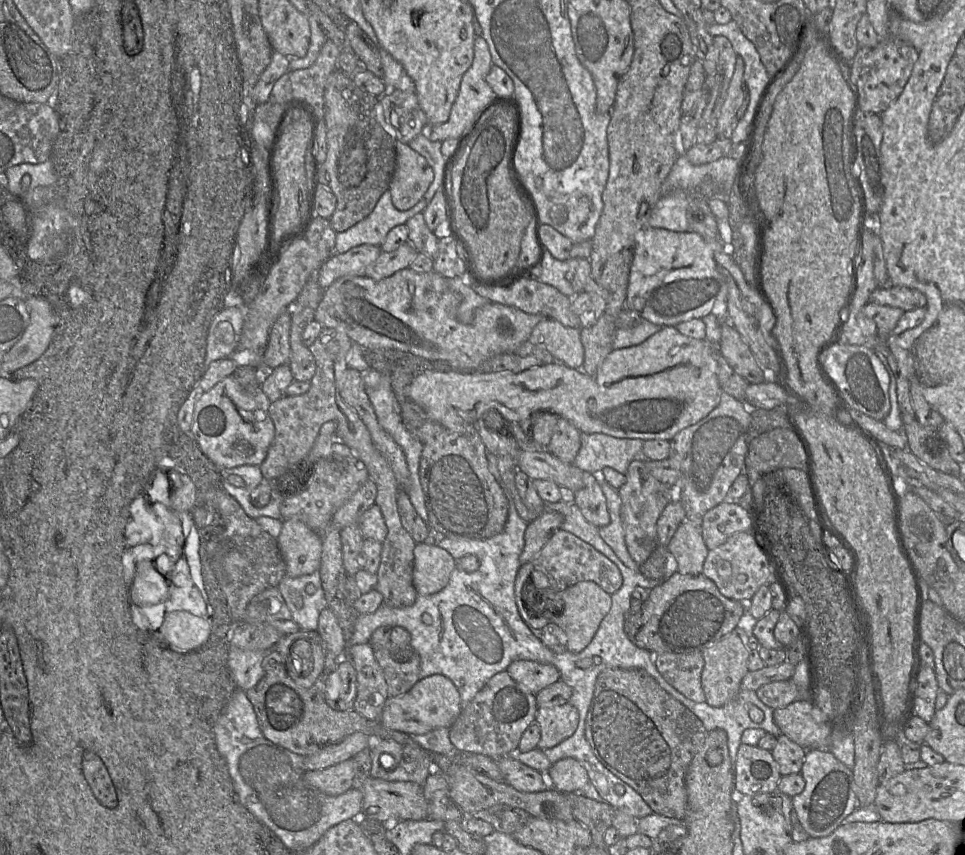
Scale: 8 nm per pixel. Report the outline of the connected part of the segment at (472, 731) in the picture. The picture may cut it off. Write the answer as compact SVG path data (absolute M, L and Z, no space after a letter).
M506 670L491 677L449 728L449 739L460 752L476 753L492 759L507 757L518 748L523 732L535 722L536 697L518 684Z

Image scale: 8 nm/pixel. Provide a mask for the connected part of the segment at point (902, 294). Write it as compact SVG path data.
M877 287L870 296L870 302L897 307L905 311L926 307L927 298L919 290L908 287Z

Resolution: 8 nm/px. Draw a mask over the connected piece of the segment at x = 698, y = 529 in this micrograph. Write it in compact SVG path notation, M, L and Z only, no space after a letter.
M685 520L677 529L667 546L669 553L676 560L680 574L701 574L708 555L702 537L702 525Z

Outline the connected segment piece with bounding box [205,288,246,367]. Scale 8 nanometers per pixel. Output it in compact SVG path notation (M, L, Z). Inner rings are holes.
M232 288L225 297L224 308L214 317L209 328L205 367L236 352L244 325L245 305L240 293Z

